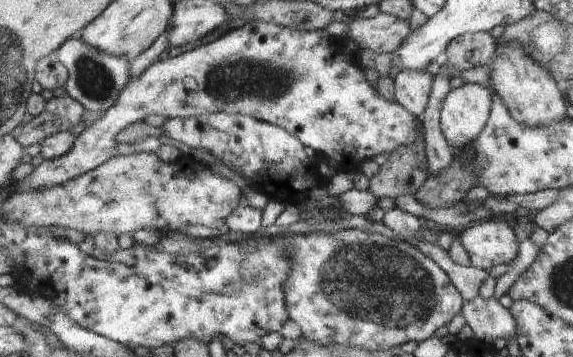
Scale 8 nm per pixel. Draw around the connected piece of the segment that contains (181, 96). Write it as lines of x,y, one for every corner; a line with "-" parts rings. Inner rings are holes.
260,21
246,24
240,30
233,30
190,52
150,65
138,78
129,81
113,108
102,113
77,136
73,151
56,160
42,161
30,176
22,180
20,190
66,185
70,180
78,179
117,158
120,155
118,134
130,124
143,121
148,115
190,119
220,112
249,115
280,126
297,137
305,148
312,149
314,153
326,154
327,160
340,164
340,170
344,172
356,172
364,162
373,160
378,154
392,154
399,147
416,143
422,135
426,136
422,119
416,119
396,100
390,103
375,92
368,84
366,74
358,70
358,66
348,56
344,58
344,54
332,44
332,38
328,44
328,35
321,29
307,32

